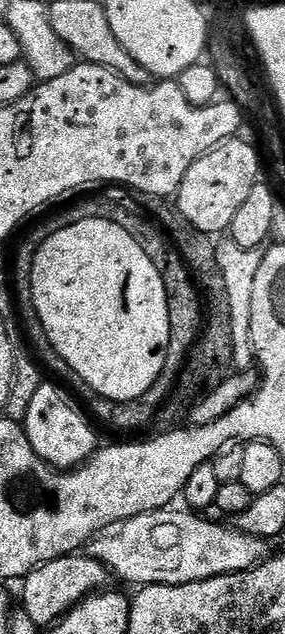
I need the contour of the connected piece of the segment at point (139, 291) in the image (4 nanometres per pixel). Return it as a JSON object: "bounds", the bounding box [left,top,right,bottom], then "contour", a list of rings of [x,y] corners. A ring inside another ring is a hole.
{"bounds":[28,218,171,402],"contour":[[[86,218],[83,222],[75,222],[55,234],[51,234],[51,238],[44,240],[37,248],[33,259],[31,290],[28,299],[33,301],[33,312],[40,318],[51,346],[55,346],[55,350],[63,358],[63,362],[67,362],[67,366],[71,366],[71,370],[75,370],[75,374],[79,374],[79,378],[83,378],[83,382],[87,382],[87,386],[103,398],[119,402],[137,400],[143,394],[147,394],[147,390],[151,390],[151,386],[155,386],[159,374],[163,374],[163,366],[167,362],[167,350],[171,342],[171,318],[167,314],[167,290],[156,262],[147,258],[143,246],[139,246],[139,242],[135,242],[135,238],[131,238],[131,234],[127,234],[127,230],[123,230],[123,226],[103,218]]]}

